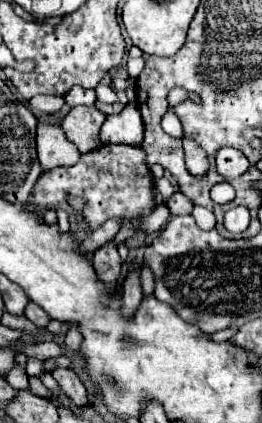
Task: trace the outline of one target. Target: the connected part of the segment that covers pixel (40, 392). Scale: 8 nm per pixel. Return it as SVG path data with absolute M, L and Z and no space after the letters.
M30 377L30 391L32 391L34 395L38 395L38 397L44 397L44 399L52 399L52 401L56 401L56 399L52 397L50 389L44 387L44 383L40 381L40 377Z

